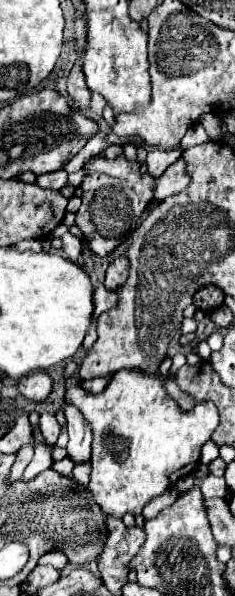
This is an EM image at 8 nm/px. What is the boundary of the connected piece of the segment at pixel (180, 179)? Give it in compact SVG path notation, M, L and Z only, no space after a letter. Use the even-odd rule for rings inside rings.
M179 158L175 164L171 164L163 172L163 176L155 178L155 182L157 182L157 186L153 188L155 200L163 200L171 194L177 194L177 192L185 190L187 184L189 184L189 176L185 174L185 162L181 162L181 158Z

